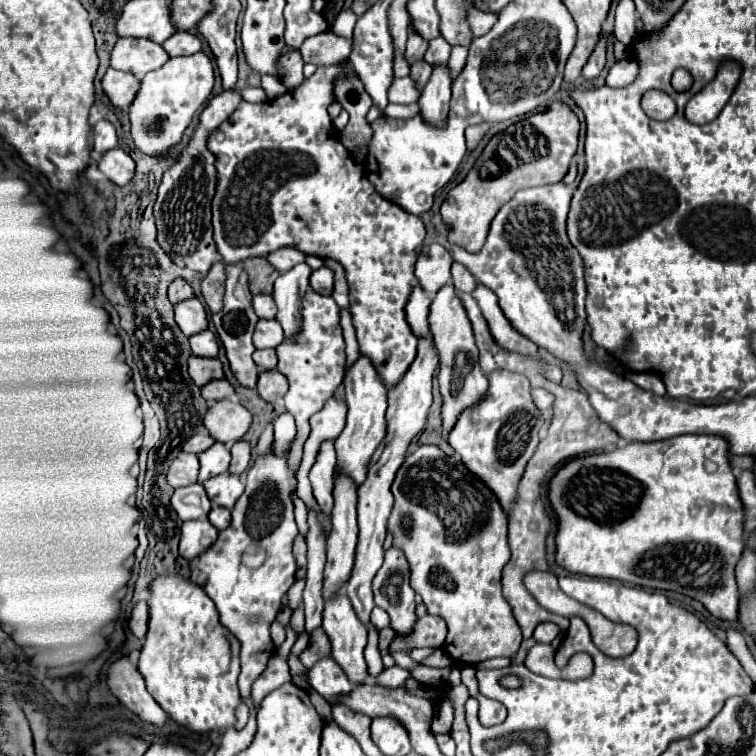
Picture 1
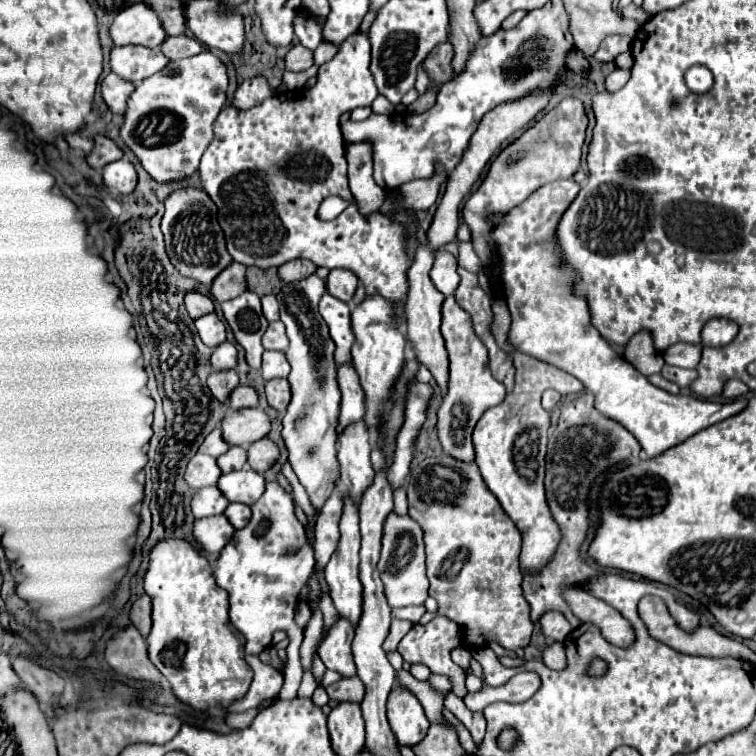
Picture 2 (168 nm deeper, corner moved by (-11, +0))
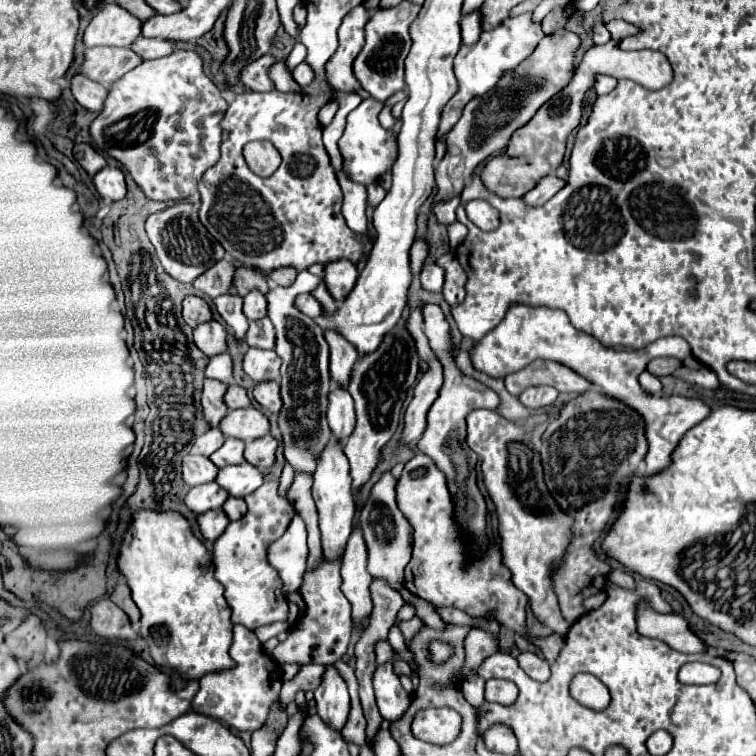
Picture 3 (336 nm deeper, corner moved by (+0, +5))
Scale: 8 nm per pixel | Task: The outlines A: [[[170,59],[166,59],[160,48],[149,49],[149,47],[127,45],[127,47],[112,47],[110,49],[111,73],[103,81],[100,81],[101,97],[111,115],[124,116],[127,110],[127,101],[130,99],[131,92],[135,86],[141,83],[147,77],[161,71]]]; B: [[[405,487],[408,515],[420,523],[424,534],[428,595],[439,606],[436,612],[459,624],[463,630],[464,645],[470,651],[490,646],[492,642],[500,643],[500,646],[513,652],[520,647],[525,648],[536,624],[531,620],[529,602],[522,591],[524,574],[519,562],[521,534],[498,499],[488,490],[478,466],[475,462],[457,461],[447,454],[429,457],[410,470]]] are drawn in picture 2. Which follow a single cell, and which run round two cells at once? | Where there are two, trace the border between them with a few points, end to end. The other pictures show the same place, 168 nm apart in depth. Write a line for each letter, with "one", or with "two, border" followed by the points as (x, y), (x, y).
A: two, border (111, 72), (116, 73), (121, 78), (135, 85)
B: one

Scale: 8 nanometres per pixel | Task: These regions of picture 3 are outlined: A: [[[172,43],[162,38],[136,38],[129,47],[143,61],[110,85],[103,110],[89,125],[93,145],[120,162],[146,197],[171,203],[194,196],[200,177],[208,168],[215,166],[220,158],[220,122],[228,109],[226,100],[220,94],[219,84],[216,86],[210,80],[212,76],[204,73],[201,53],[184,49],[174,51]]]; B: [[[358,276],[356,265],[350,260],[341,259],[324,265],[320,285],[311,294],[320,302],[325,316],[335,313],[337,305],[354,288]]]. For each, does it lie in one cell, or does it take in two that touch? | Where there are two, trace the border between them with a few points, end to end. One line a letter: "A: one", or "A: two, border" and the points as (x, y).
A: two, border (174, 51), (167, 55), (143, 61)
B: two, border (322, 279), (327, 291), (337, 304)

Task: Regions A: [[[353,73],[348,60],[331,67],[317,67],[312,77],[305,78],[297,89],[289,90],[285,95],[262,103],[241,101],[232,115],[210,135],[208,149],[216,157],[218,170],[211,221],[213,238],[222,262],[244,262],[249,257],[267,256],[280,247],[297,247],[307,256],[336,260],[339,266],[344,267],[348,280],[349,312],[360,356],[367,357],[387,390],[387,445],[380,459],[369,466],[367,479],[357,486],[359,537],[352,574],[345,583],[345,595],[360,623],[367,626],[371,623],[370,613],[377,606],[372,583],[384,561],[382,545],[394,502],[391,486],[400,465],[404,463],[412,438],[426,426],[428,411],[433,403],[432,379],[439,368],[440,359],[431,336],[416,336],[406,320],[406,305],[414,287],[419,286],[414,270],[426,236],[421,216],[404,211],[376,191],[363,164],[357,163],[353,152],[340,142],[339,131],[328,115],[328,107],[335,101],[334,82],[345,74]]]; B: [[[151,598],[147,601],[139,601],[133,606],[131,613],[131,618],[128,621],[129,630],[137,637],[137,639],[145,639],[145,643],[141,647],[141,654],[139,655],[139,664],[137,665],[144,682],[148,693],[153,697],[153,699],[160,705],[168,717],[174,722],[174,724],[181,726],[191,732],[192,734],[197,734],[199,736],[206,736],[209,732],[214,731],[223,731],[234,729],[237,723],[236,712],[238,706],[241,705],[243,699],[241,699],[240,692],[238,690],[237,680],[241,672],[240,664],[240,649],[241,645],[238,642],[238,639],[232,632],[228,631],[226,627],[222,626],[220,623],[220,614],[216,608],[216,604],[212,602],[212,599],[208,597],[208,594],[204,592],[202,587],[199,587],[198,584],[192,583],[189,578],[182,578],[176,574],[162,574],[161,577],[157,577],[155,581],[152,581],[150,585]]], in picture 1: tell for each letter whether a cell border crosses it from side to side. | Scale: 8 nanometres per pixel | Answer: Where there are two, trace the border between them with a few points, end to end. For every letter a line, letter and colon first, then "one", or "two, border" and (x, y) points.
A: two, border (417, 336), (416, 354), (412, 362), (400, 380), (387, 390)
B: two, border (148, 601), (149, 621), (145, 637)

